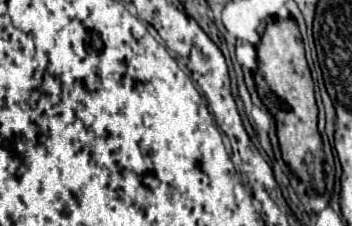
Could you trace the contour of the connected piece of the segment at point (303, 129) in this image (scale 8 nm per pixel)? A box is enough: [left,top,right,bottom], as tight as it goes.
[253,18,323,180]

